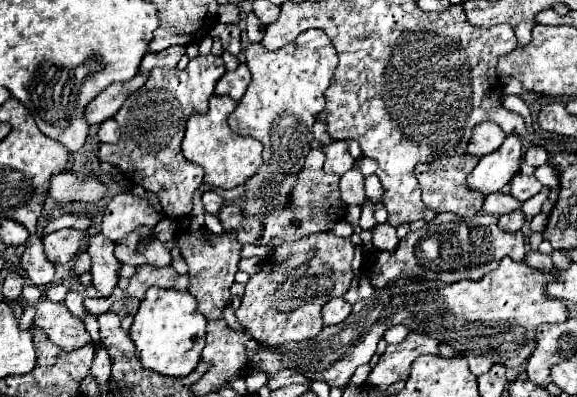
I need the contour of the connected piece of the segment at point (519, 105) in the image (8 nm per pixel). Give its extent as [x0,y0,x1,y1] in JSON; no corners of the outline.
[503,95,535,134]

